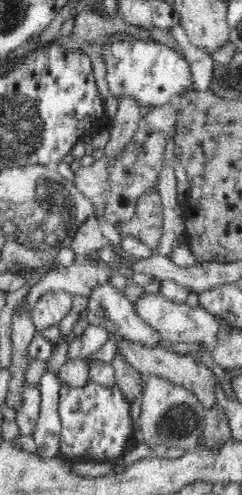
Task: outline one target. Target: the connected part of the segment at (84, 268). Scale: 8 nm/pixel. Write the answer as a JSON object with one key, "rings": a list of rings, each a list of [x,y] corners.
{"rings":[[[76,257],[76,261],[70,267],[56,269],[38,281],[34,287],[30,287],[24,306],[33,310],[36,303],[49,291],[64,291],[72,297],[80,295],[88,299],[93,293],[92,290],[109,284],[109,279],[114,274],[115,272],[110,271],[106,265],[98,265],[84,257]]]}

